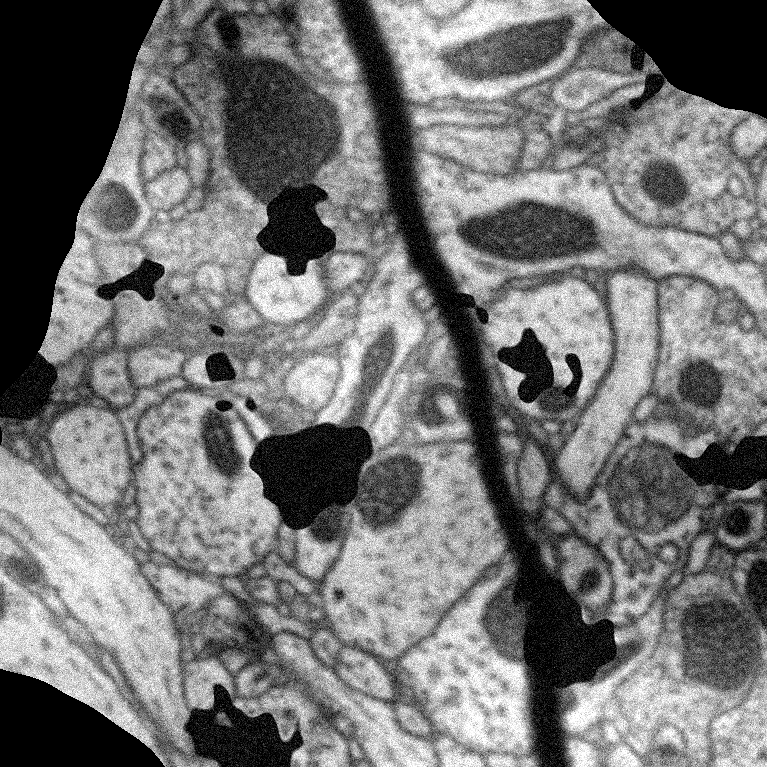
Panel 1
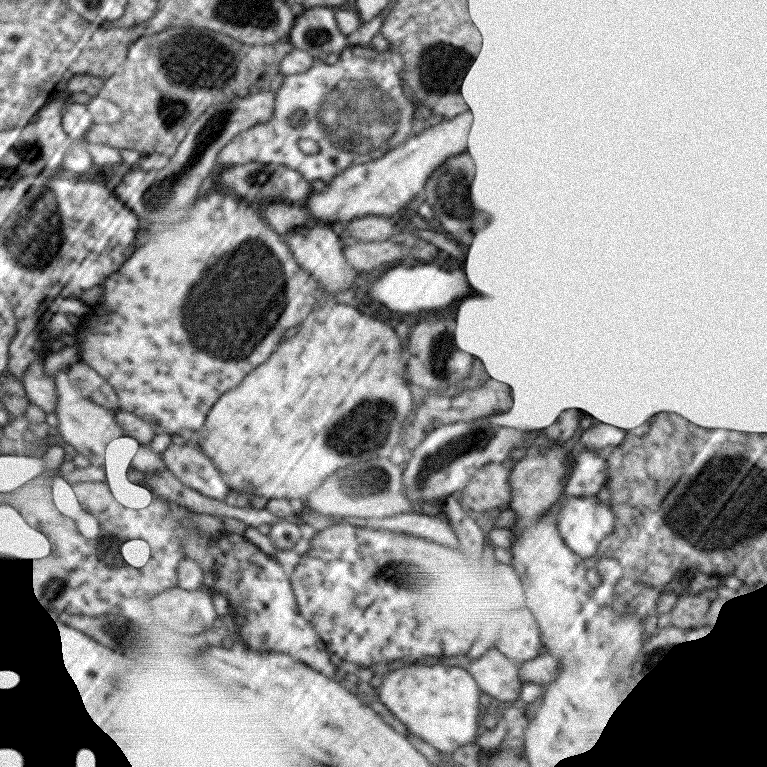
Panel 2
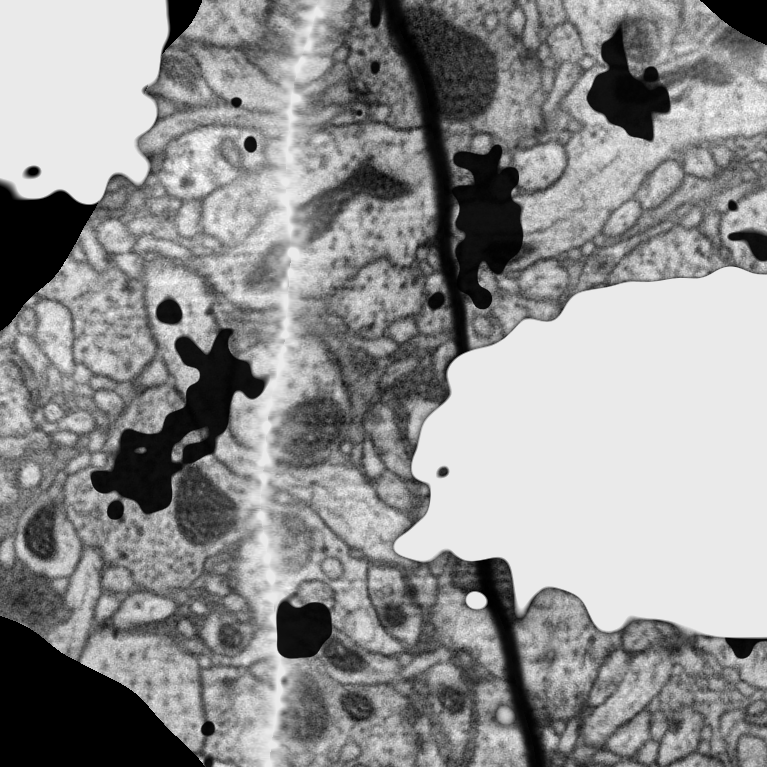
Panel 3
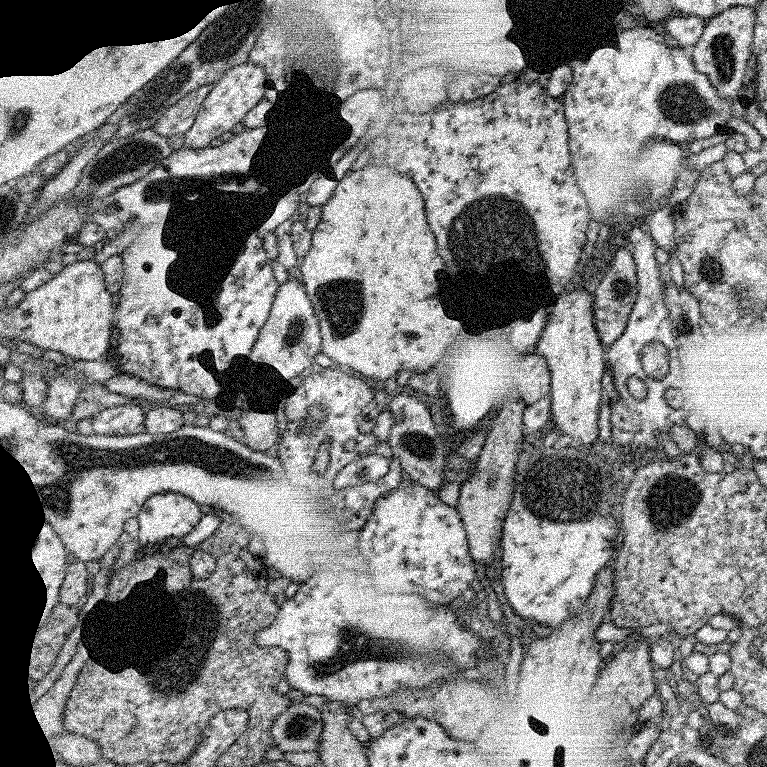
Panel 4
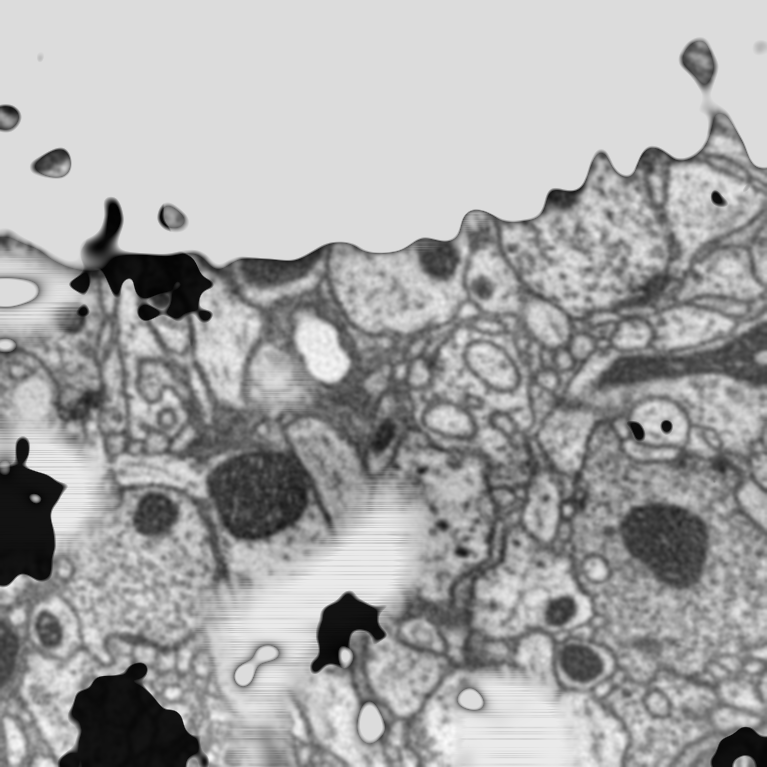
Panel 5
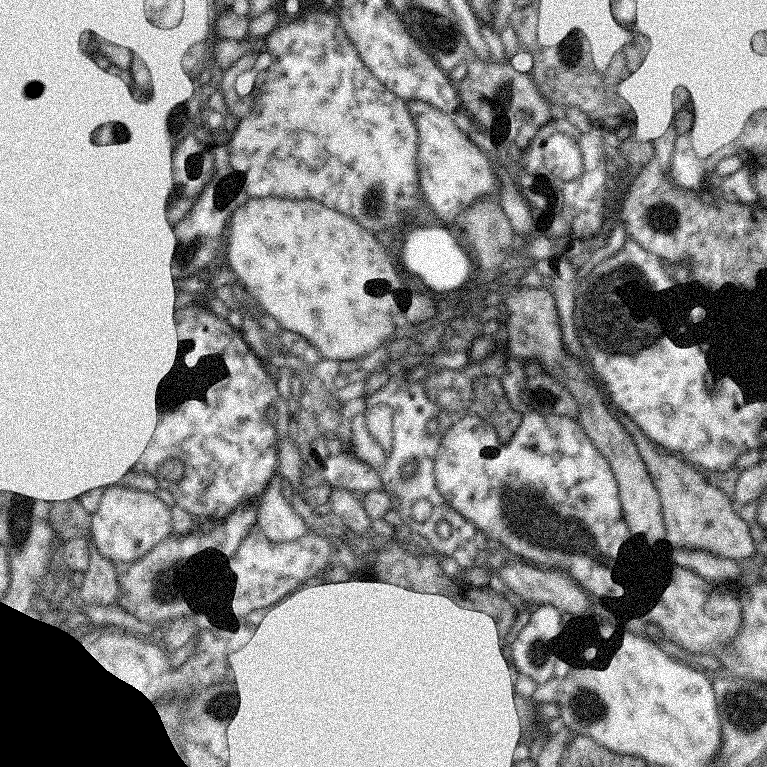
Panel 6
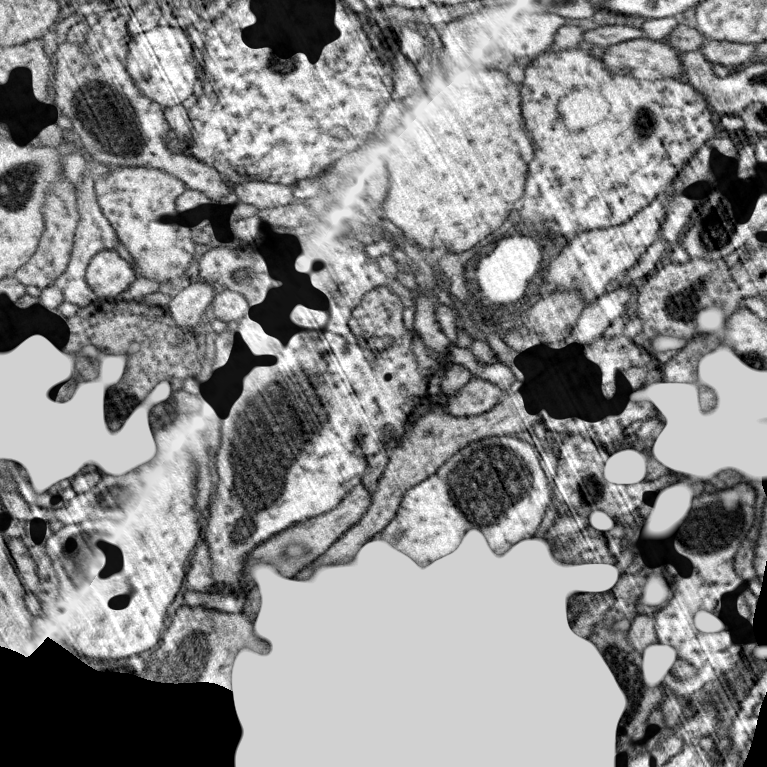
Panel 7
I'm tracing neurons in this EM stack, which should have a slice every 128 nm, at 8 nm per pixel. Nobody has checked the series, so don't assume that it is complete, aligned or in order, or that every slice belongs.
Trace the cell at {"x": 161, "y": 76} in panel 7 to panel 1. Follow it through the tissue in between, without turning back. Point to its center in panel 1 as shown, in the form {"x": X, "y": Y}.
{"x": 90, "y": 442}

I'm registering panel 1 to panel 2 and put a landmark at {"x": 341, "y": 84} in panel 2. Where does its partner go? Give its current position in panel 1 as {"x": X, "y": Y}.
{"x": 687, "y": 501}

